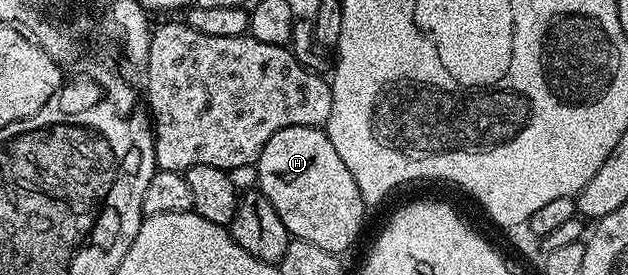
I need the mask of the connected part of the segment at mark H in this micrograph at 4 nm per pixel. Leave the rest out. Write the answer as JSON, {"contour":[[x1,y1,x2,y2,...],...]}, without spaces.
{"contour":[[293,125,273,133,265,149,261,149,257,166,258,190,277,209,285,229,294,238,337,256,358,241,365,204,353,173,345,169,345,161,333,149,326,130]]}

